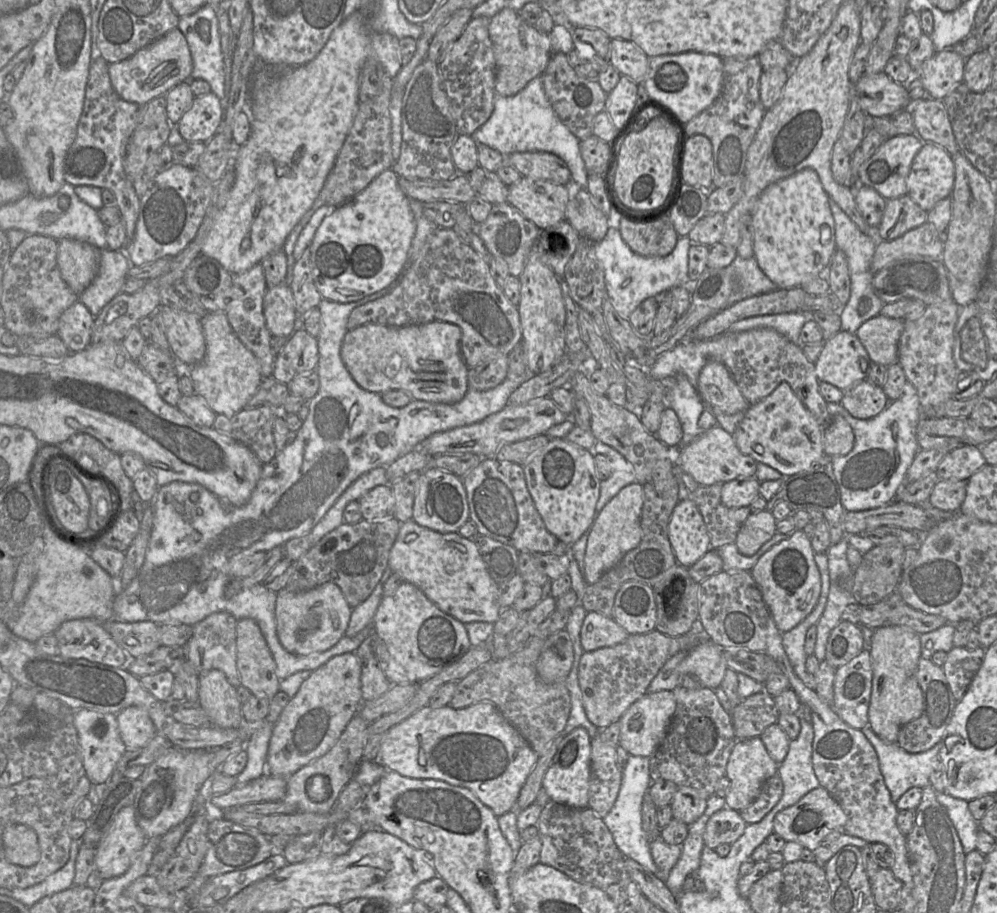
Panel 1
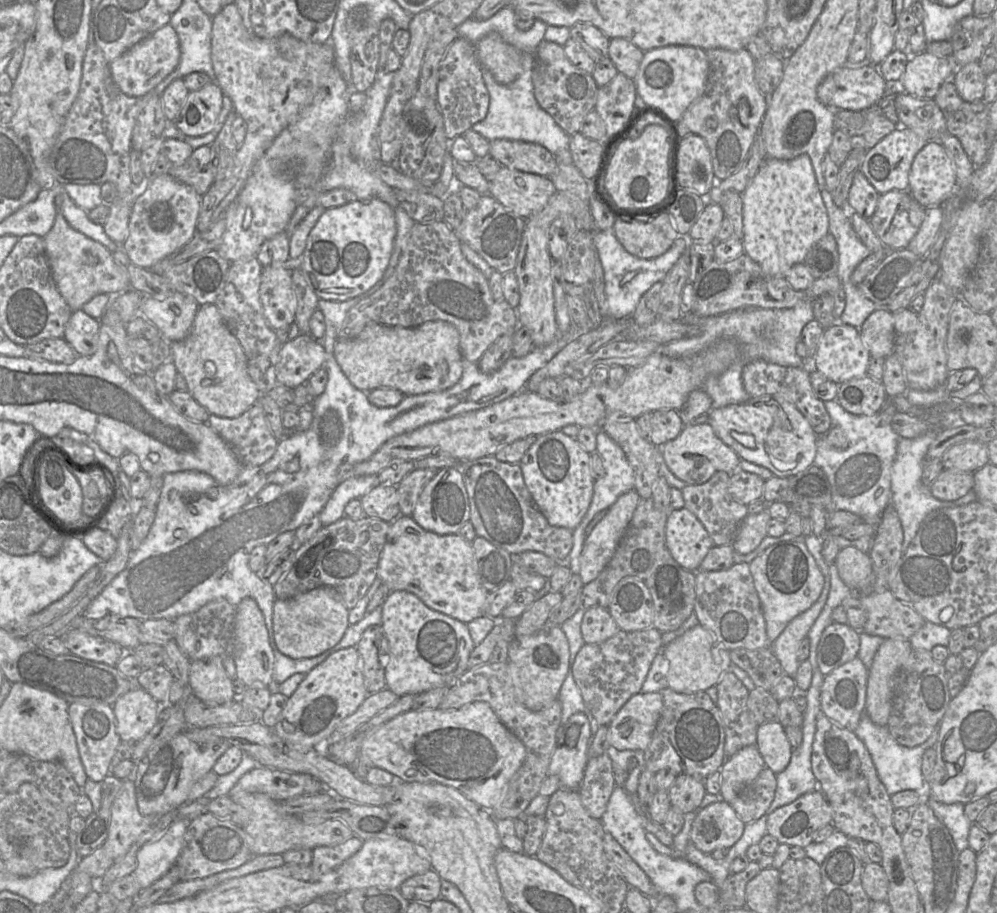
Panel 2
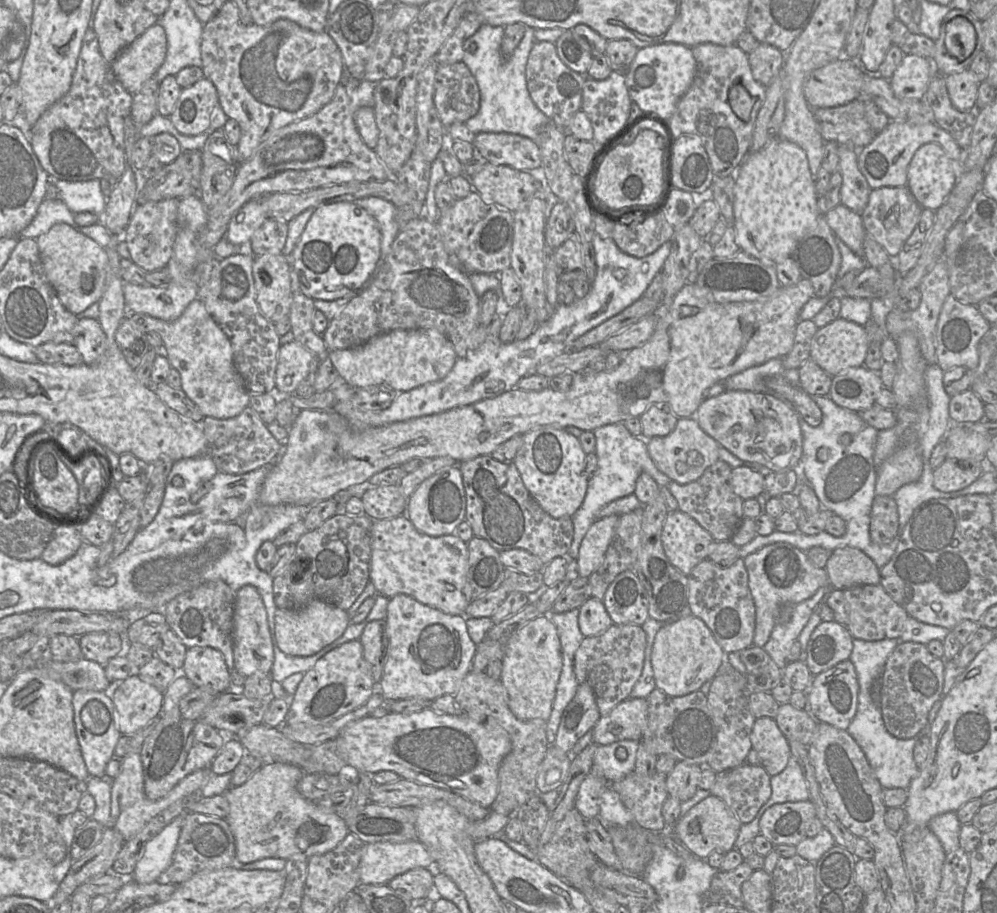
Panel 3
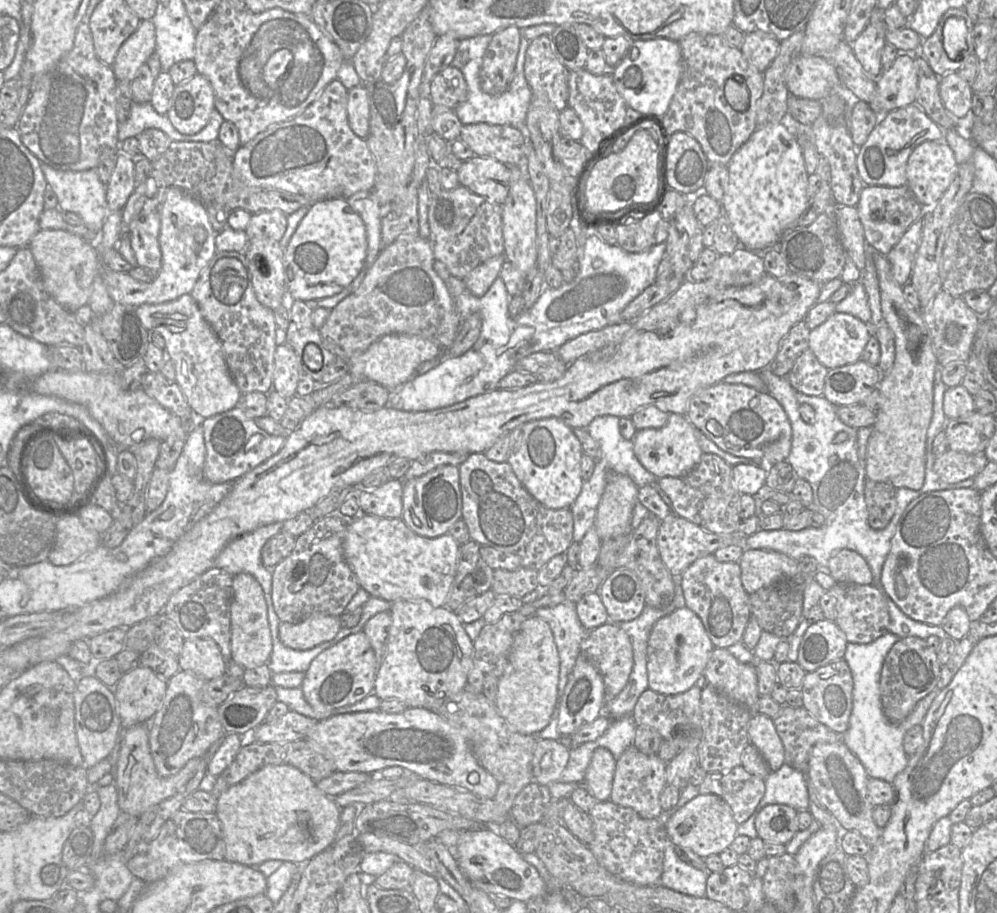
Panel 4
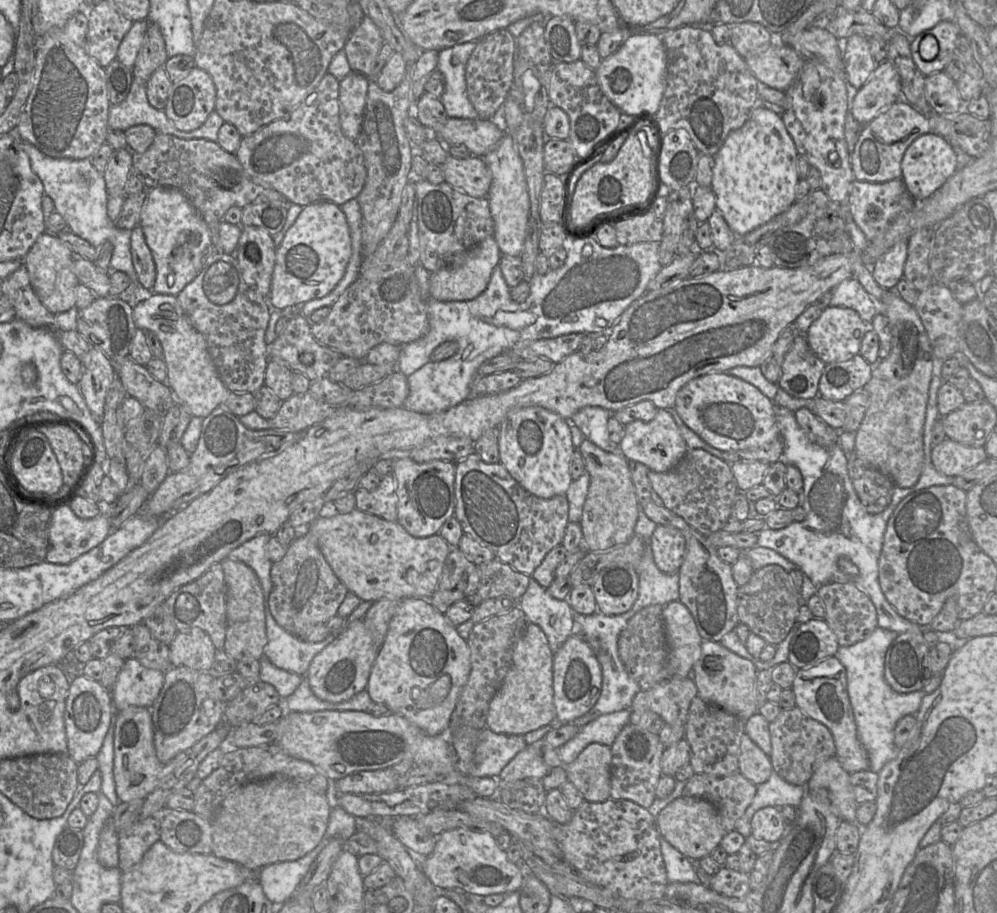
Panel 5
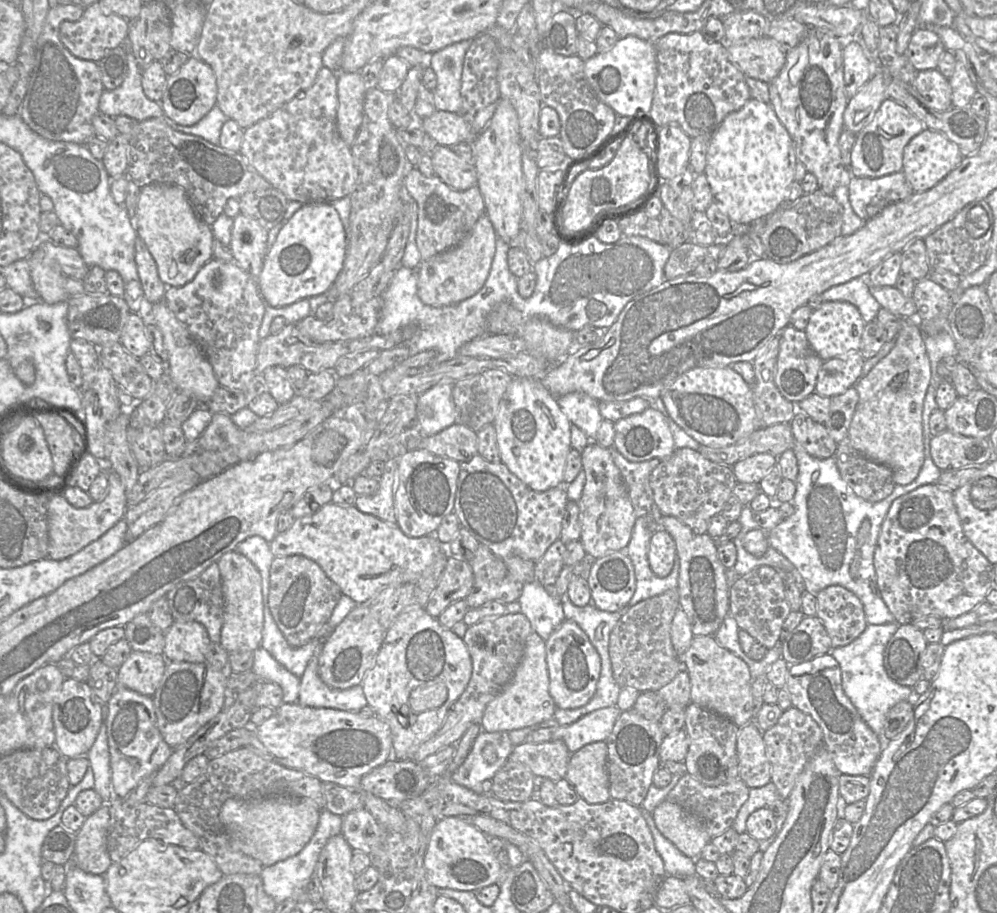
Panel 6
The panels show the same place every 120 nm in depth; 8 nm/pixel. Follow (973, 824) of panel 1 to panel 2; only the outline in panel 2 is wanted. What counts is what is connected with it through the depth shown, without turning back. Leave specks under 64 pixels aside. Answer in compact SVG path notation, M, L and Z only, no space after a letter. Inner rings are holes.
M922 792L922 800L927 800L934 814L948 828L958 852L969 848L968 836L972 822L967 818L962 803L945 804L932 799L928 793Z

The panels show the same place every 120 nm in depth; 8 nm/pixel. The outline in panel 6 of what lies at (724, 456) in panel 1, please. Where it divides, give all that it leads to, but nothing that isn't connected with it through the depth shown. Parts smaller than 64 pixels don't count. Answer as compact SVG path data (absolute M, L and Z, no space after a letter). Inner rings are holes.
M649 406L641 413L630 415L614 423L614 447L631 462L648 461L653 458L663 460L676 449L670 428L657 409Z

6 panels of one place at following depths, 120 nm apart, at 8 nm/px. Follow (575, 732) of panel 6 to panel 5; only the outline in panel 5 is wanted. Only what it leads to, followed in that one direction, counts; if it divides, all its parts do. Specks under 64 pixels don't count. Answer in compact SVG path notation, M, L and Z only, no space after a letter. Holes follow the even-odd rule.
M631 710L601 715L579 728L578 733L564 745L556 748L563 765L573 762L591 743L611 746L622 728L630 723Z

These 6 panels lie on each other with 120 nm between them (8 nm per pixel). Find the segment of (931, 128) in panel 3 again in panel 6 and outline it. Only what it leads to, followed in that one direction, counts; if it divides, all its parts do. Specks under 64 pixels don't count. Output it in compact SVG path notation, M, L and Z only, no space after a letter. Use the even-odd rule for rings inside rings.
M886 98L873 120L857 135L851 152L852 177L878 178L903 170L903 154L909 141L925 129L925 125L902 103Z

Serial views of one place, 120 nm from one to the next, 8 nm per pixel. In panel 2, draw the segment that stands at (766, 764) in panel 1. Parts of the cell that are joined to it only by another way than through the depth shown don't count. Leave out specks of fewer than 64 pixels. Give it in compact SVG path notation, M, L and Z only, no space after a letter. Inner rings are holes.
M756 745L745 746L727 758L720 769L722 799L730 803L765 767Z

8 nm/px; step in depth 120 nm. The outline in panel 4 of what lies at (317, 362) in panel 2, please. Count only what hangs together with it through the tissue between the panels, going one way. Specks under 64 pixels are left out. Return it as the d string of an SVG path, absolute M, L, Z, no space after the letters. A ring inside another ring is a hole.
M286 343L278 345L274 354L273 388L282 397L296 395L301 365L294 350Z

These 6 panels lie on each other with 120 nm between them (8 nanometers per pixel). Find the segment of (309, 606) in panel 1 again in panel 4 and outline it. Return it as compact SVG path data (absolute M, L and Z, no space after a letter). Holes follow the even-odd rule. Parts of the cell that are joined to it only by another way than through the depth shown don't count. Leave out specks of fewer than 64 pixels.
M314 613L299 623L280 622L278 635L285 647L304 651L332 640L340 629L339 617Z

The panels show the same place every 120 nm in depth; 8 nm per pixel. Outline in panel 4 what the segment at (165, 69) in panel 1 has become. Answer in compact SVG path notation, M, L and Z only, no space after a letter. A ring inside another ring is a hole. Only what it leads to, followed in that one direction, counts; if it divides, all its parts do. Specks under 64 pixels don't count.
M142 20L136 31L122 44L112 65L118 80L132 82L140 67L155 53L156 33L151 20Z

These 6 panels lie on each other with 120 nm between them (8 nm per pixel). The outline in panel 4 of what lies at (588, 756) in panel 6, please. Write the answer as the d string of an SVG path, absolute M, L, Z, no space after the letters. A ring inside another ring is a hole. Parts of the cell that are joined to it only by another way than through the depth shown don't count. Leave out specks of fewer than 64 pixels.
M596 748L585 772L583 785L592 797L600 801L608 801L611 794L616 760L612 753L604 748Z

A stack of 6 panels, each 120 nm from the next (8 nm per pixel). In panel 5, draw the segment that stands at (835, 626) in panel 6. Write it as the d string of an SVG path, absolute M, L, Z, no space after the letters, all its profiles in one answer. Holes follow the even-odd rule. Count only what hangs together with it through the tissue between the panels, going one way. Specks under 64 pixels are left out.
M830 582L817 590L825 607L824 620L837 637L840 646L851 646L868 638L878 627L876 608L869 596L853 582Z

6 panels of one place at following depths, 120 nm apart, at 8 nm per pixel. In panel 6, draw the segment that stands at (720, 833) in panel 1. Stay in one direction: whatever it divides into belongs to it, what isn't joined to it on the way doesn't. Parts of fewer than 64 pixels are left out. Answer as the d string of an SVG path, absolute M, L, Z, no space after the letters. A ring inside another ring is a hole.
M664 800L652 816L662 835L689 858L699 858L702 849L711 842L704 821L676 803Z

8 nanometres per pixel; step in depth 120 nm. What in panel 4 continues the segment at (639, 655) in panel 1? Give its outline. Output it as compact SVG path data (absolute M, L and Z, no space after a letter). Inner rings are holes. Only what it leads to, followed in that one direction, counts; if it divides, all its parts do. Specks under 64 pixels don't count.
M611 621L586 633L580 645L580 653L597 669L604 684L604 704L616 697L628 682L632 671L633 649L632 643L626 632Z

